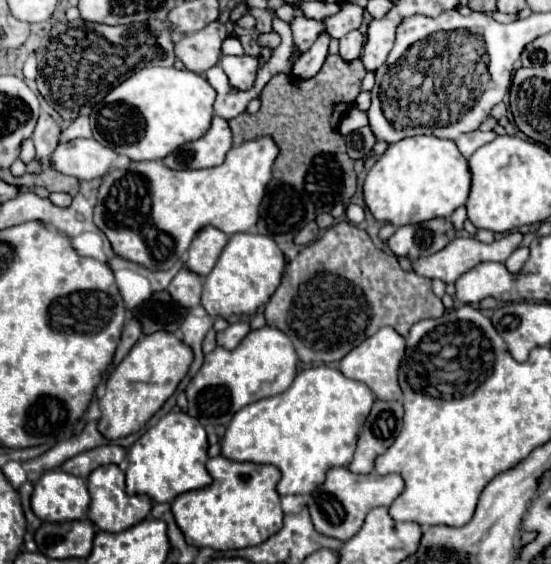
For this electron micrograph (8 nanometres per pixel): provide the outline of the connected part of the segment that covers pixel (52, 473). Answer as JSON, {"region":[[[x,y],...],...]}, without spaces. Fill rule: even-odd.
{"region":[[[59,468],[45,472],[31,496],[35,516],[45,522],[81,520],[87,516],[89,502],[87,482]]]}

